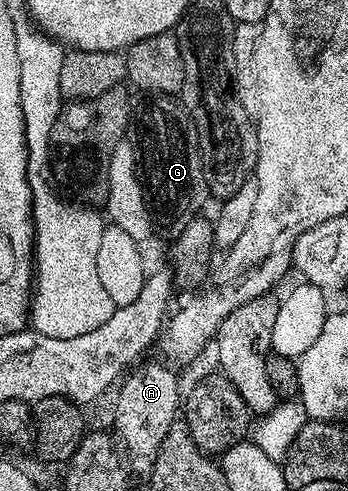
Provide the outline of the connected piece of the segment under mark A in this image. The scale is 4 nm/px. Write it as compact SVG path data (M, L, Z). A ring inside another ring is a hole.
M158 361L152 362L151 365L139 364L131 368L121 382L122 390L119 391L118 402L114 405L112 429L124 450L131 474L150 474L156 463L156 455L160 451L160 443L164 443L164 435L168 435L170 428L176 424L177 417L174 416L177 413L179 416L180 413L178 377L170 370L173 368L169 364Z

